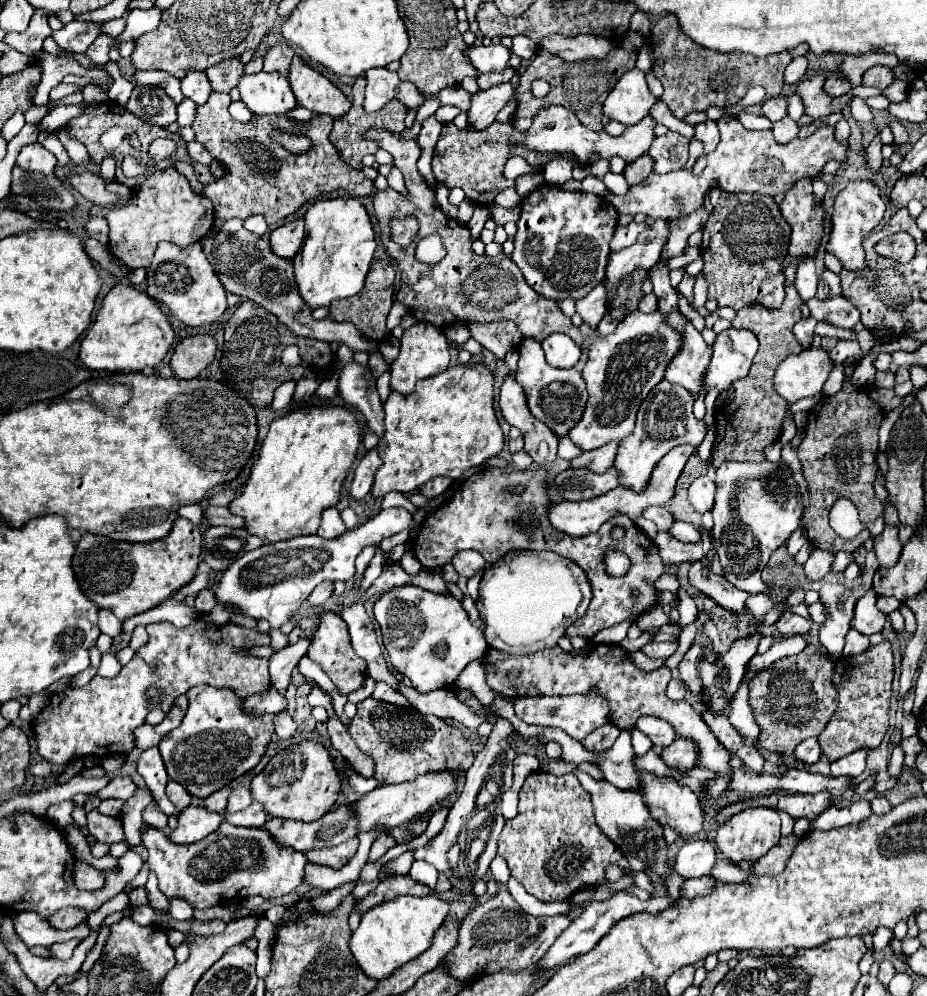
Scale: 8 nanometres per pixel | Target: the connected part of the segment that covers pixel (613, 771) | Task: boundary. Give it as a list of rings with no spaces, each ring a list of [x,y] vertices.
[[[623,730],[611,750],[601,752],[599,768],[605,774],[605,780],[621,790],[641,790],[641,776],[633,766],[633,746],[631,746],[631,732]]]

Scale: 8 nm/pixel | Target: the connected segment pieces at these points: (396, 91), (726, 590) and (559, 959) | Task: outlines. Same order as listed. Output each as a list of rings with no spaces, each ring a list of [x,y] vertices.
[[[387,68],[367,70],[365,76],[367,76],[367,90],[365,90],[365,110],[367,112],[375,112],[383,108],[393,98],[399,98],[409,108],[419,108],[425,100],[429,100],[427,94],[419,92],[409,82],[401,82],[397,72],[391,72]]]
[[[693,562],[691,564],[689,584],[713,599],[717,605],[729,610],[729,612],[737,612],[737,614],[747,612],[745,600],[749,598],[749,594],[743,592],[743,590],[737,590],[731,582],[725,580],[724,576],[711,574],[707,564],[703,564],[703,562]]]
[[[617,892],[613,898],[605,900],[605,902],[589,902],[583,912],[573,920],[573,924],[555,940],[555,944],[549,948],[549,952],[539,960],[539,966],[541,970],[551,970],[555,966],[561,966],[581,954],[587,954],[589,950],[595,948],[595,944],[611,930],[611,926],[615,926],[619,920],[627,918],[627,916],[633,916],[637,912],[648,912],[650,914],[658,914],[663,910],[666,910],[671,903],[673,903],[672,898],[669,896],[651,898],[647,901],[639,900],[627,892]]]

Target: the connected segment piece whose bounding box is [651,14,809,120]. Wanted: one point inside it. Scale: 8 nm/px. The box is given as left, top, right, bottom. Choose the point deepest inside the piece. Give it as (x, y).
(694, 78)

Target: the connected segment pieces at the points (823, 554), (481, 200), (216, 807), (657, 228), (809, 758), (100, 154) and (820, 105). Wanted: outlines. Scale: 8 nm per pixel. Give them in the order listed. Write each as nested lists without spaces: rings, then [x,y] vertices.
[[[815,548],[811,552],[811,556],[809,556],[809,560],[805,562],[805,576],[809,580],[821,580],[831,570],[833,558],[835,558],[835,552],[833,550]]]
[[[453,122],[443,126],[439,142],[433,154],[433,172],[439,182],[447,188],[461,188],[465,190],[467,198],[473,204],[487,206],[495,200],[495,196],[505,190],[513,188],[515,180],[505,180],[503,168],[509,160],[509,122],[493,122],[489,128],[475,130],[475,128],[457,128]]]
[[[221,788],[221,790],[217,790],[215,794],[211,794],[211,796],[207,796],[207,798],[203,800],[203,806],[211,808],[213,812],[225,812],[229,792],[231,792],[231,788]]]
[[[659,218],[653,222],[653,226],[641,232],[631,248],[611,254],[607,266],[607,288],[617,288],[619,282],[635,268],[651,268],[661,258],[661,250],[667,244],[669,234],[669,222]]]
[[[807,738],[807,740],[803,740],[799,746],[797,746],[797,750],[795,750],[795,758],[797,760],[801,760],[801,762],[805,762],[805,764],[813,764],[813,762],[817,762],[819,760],[819,740],[817,738]]]
[[[113,102],[113,106],[105,106],[105,108],[89,106],[83,116],[73,118],[73,122],[69,122],[69,134],[79,138],[87,146],[89,156],[95,162],[101,162],[107,156],[107,150],[101,146],[99,136],[105,132],[105,128],[113,128],[113,126],[133,126],[139,132],[141,140],[147,132],[151,132],[149,122],[143,122],[141,118],[129,114],[125,108]]]
[[[813,76],[809,80],[799,82],[799,86],[797,86],[797,94],[803,98],[803,104],[805,104],[805,114],[813,116],[815,120],[819,120],[823,116],[829,116],[833,112],[841,112],[855,94],[861,96],[861,98],[877,94],[877,90],[873,90],[873,88],[865,90],[863,86],[859,86],[859,88],[851,90],[849,94],[845,94],[841,98],[831,98],[823,90],[823,84],[825,84],[825,76]]]

